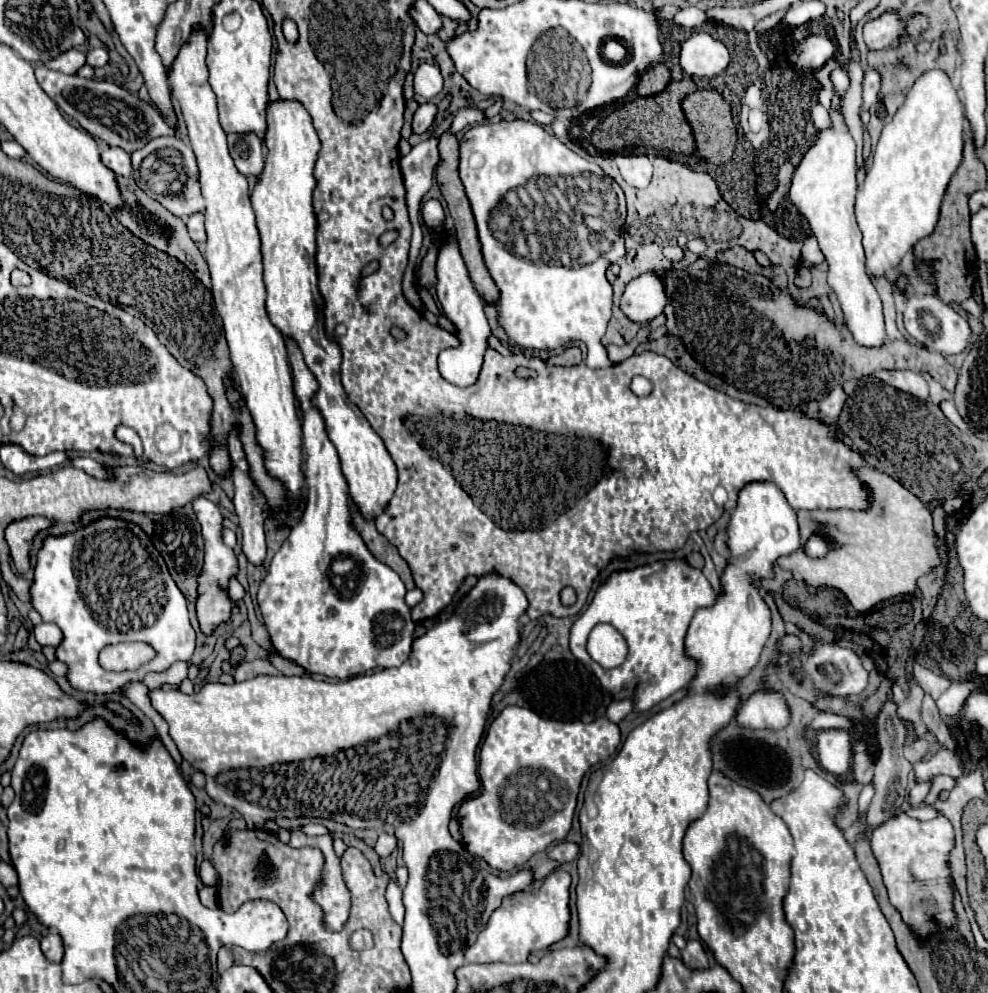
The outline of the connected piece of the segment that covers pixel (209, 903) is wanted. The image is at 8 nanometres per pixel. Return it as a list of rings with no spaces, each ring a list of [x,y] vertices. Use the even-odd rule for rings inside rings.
[[[203,885],[201,891],[199,891],[199,897],[201,897],[201,903],[209,909],[217,909],[219,907],[219,901],[217,901],[217,887],[215,885]]]

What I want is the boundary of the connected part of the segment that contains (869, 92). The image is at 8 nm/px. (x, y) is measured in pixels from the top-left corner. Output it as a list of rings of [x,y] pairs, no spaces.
[[[875,71],[865,73],[865,79],[863,79],[863,111],[869,111],[871,105],[877,103],[879,87],[881,87],[879,75]]]

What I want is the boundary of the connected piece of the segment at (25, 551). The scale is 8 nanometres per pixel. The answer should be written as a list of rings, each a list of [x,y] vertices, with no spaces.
[[[27,517],[27,519],[15,521],[7,527],[5,539],[11,547],[11,559],[19,571],[19,575],[25,575],[29,571],[29,553],[31,553],[31,543],[33,543],[35,535],[53,525],[55,525],[55,521],[49,521],[45,517]]]

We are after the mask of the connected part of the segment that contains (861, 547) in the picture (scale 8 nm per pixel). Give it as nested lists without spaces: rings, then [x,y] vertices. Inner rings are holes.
[[[873,467],[861,469],[857,477],[861,477],[869,489],[869,509],[797,511],[801,547],[787,557],[779,557],[777,563],[781,569],[791,571],[813,587],[827,585],[843,591],[849,603],[865,613],[885,599],[913,593],[917,589],[917,579],[939,565],[939,555],[935,549],[931,511],[925,503],[901,483]],[[813,535],[823,535],[837,547],[829,549],[825,557],[809,557],[803,545]]]

